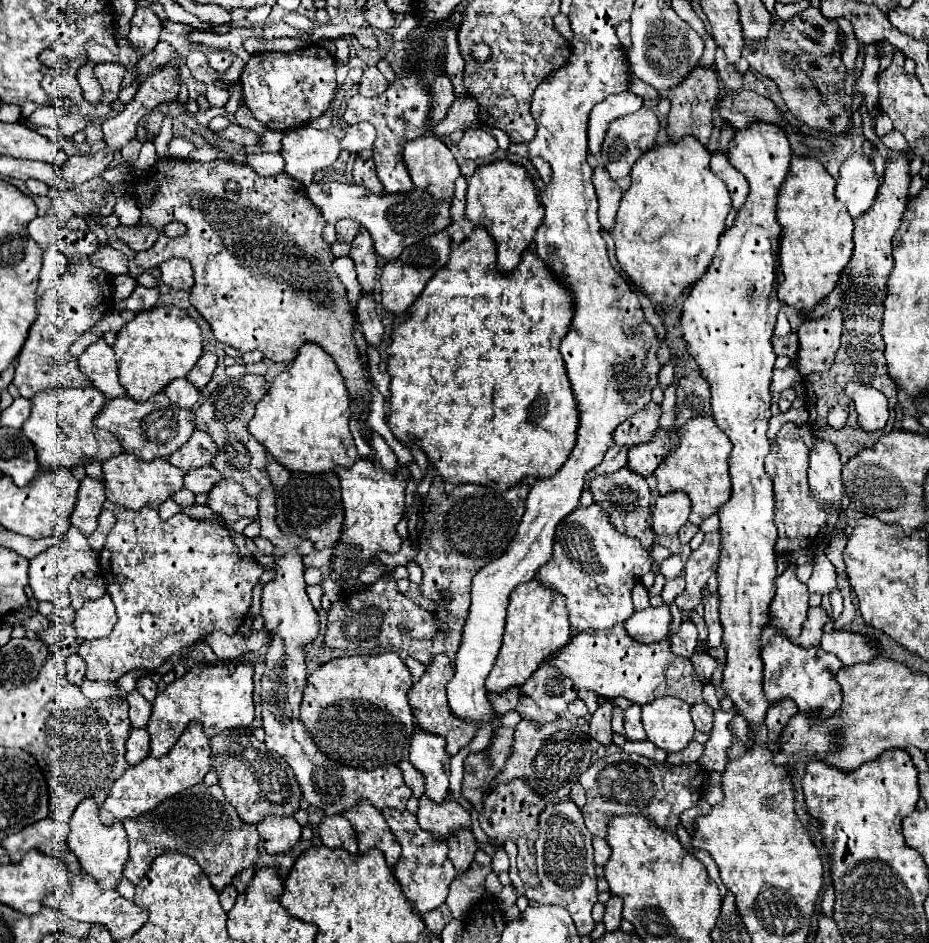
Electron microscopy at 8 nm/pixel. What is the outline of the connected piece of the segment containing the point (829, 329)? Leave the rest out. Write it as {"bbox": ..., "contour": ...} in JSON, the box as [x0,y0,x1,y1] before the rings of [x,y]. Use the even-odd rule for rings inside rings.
{"bbox":[796,309,842,377],"contour":[[[832,309],[818,321],[802,321],[798,327],[798,353],[796,369],[802,377],[810,373],[822,373],[834,363],[834,355],[840,347],[842,313]]]}

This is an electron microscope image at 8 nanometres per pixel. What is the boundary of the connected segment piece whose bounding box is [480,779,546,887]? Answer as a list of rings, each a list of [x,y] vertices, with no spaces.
[[[514,779],[508,785],[500,785],[494,791],[490,791],[484,799],[484,811],[480,815],[480,825],[484,833],[498,841],[504,843],[506,839],[512,839],[518,845],[518,871],[520,879],[528,887],[536,887],[538,875],[536,875],[536,851],[534,851],[534,841],[538,837],[538,817],[542,809],[546,807],[544,799],[524,783],[526,779]]]

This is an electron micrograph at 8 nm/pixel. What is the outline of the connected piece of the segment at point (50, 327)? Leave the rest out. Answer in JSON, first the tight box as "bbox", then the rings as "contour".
{"bbox":[14,259,112,399],"contour":[[[90,259],[68,263],[62,279],[38,301],[40,315],[30,327],[30,335],[18,355],[14,385],[20,395],[32,399],[38,391],[52,391],[54,387],[90,387],[90,379],[80,371],[78,361],[70,355],[68,347],[88,329],[92,329],[108,311],[112,303],[112,283],[108,273],[90,265]]]}

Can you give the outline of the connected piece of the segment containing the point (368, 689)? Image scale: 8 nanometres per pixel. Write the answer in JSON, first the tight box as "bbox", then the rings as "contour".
{"bbox":[300,653,414,769],"contour":[[[384,653],[384,655],[376,655],[376,657],[342,657],[342,659],[332,659],[328,661],[326,665],[318,667],[310,677],[308,677],[308,683],[306,683],[306,689],[304,689],[304,699],[302,699],[302,707],[300,707],[300,719],[302,723],[306,725],[306,729],[310,731],[314,743],[318,745],[318,749],[332,761],[340,763],[340,765],[346,765],[346,767],[354,767],[354,769],[374,769],[374,767],[382,767],[382,765],[398,765],[402,759],[408,759],[408,749],[410,749],[410,739],[414,735],[414,715],[412,715],[412,709],[406,701],[406,691],[412,687],[414,683],[414,677],[410,675],[408,667],[404,665],[404,661],[400,659],[398,653]]]}

